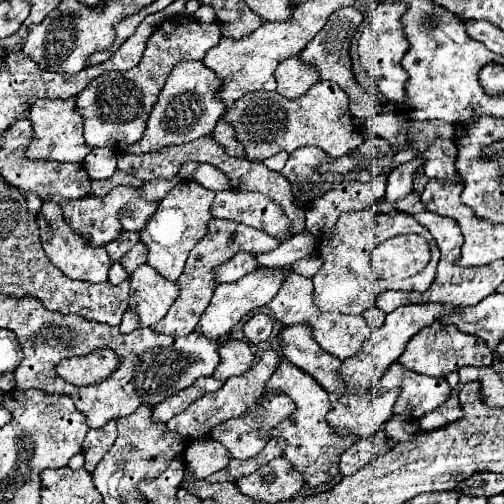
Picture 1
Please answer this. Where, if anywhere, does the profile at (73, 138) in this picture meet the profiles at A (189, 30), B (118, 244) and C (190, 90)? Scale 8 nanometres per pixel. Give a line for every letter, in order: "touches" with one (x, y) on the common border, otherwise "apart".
A: touches (83, 123)
B: apart
C: apart

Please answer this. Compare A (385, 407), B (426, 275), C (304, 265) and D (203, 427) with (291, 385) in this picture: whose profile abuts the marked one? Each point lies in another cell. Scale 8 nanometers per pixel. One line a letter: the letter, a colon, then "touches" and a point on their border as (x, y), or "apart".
A: touches (337, 427)
B: apart
C: apart
D: touches (271, 376)

